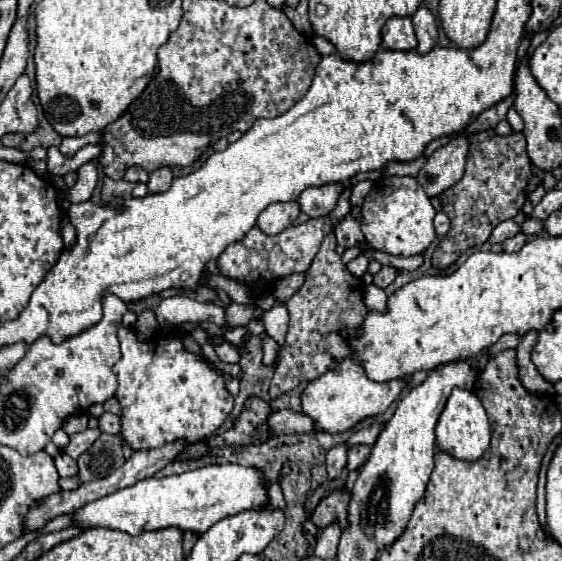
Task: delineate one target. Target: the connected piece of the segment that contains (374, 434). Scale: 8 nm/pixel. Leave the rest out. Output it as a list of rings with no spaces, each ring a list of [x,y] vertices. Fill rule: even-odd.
[[[374,423],[374,425],[370,425],[370,427],[364,427],[364,429],[356,431],[356,433],[346,441],[346,447],[350,449],[350,447],[354,447],[354,445],[374,445],[376,439],[378,439],[380,429],[382,429],[382,427],[380,427],[378,423]]]

